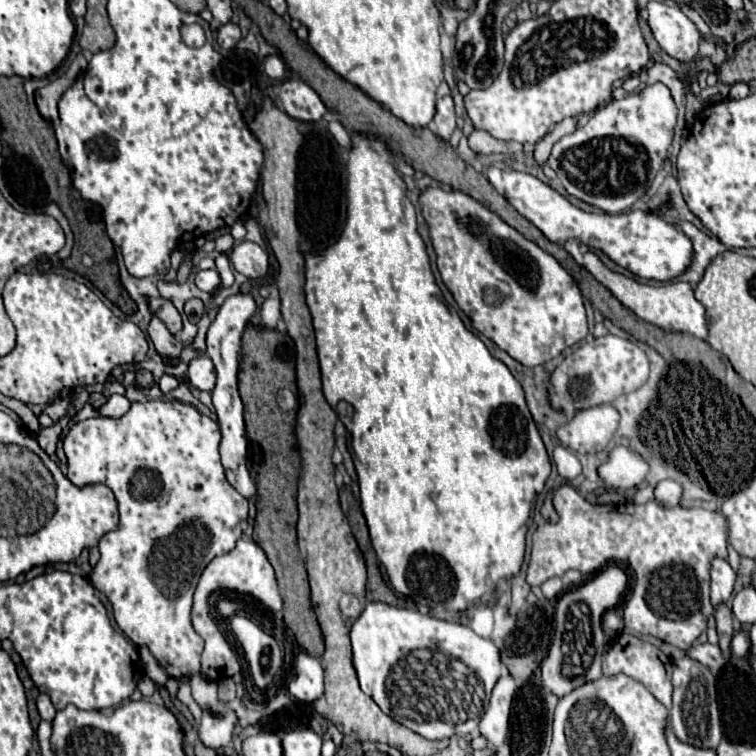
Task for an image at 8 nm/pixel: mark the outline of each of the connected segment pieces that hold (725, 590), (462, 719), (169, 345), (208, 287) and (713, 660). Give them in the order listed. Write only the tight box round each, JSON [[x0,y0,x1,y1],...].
[[711,558,737,608],[351,602,503,740],[147,318,183,358],[195,268,221,292],[689,644,729,670]]

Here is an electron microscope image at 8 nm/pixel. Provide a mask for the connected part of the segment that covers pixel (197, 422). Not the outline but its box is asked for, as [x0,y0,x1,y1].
[63,400,249,678]

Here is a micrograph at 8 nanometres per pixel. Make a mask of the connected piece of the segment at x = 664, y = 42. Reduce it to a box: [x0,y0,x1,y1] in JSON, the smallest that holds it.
[649,2,701,62]

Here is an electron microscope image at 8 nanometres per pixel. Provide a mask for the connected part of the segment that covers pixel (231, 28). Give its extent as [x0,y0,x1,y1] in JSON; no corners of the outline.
[217,22,241,50]

